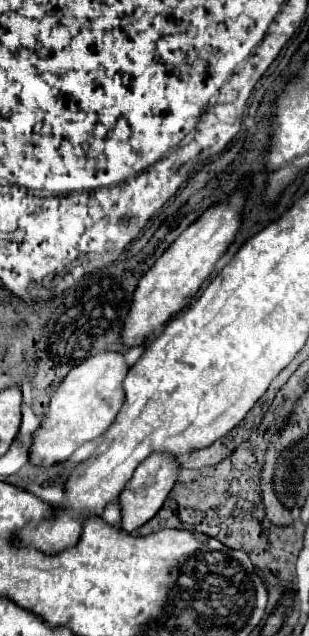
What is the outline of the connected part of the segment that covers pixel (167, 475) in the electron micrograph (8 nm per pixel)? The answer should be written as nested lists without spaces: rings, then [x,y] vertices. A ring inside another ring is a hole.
[[[152,453],[146,457],[144,463],[140,463],[132,475],[132,479],[126,483],[124,491],[120,493],[120,503],[122,503],[122,523],[120,527],[128,533],[136,531],[140,525],[144,525],[150,517],[156,515],[164,499],[168,497],[172,485],[176,483],[178,477],[178,461],[170,453]]]

